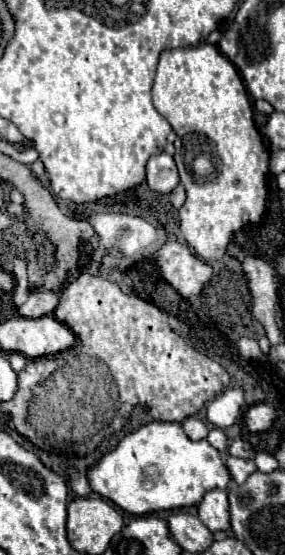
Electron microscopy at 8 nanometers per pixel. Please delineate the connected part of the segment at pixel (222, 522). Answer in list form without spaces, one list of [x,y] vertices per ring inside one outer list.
[[[210,490],[204,494],[202,502],[198,504],[198,516],[210,532],[228,530],[230,528],[230,512],[228,512],[228,498],[226,490]]]

